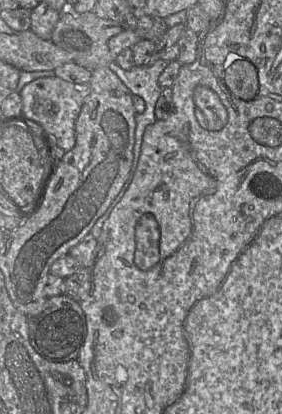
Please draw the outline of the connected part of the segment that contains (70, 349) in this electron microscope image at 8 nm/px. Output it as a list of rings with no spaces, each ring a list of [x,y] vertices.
[[[65,294],[47,299],[44,310],[28,318],[28,334],[34,350],[47,362],[78,361],[87,336],[86,318],[80,302]]]

